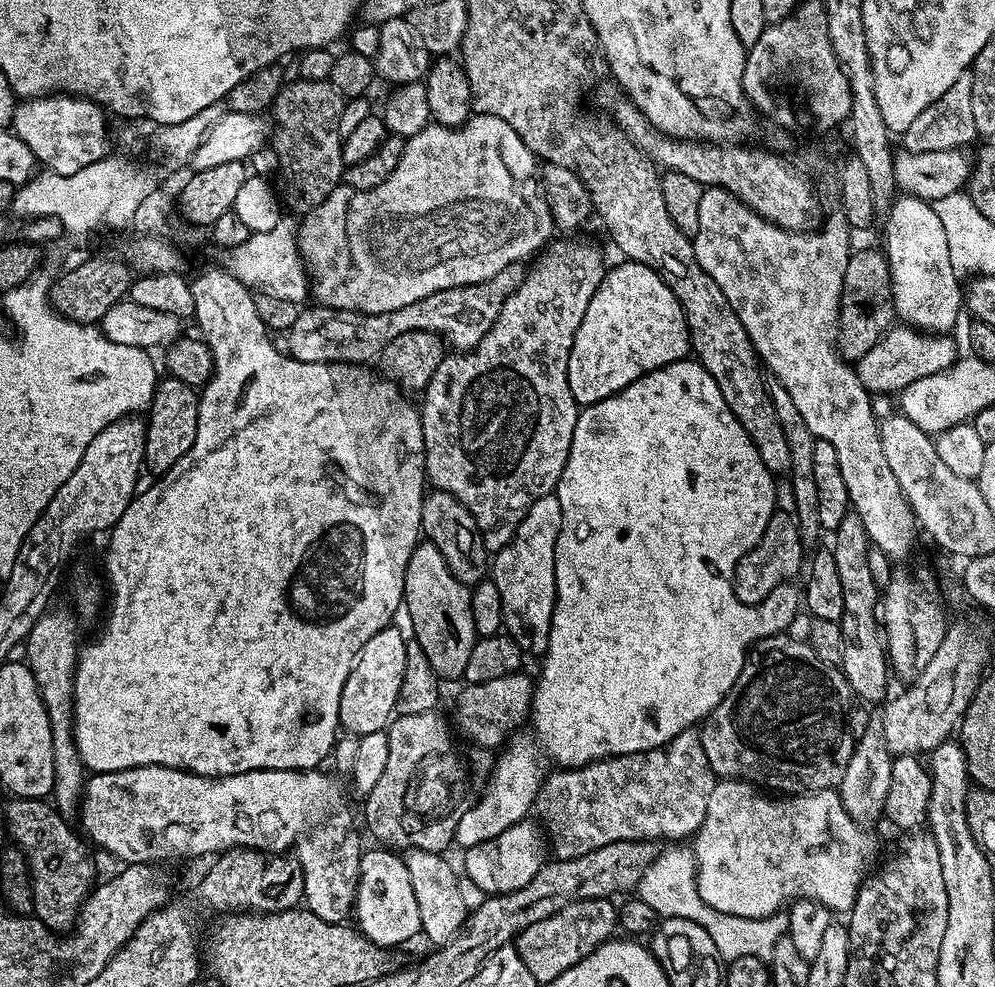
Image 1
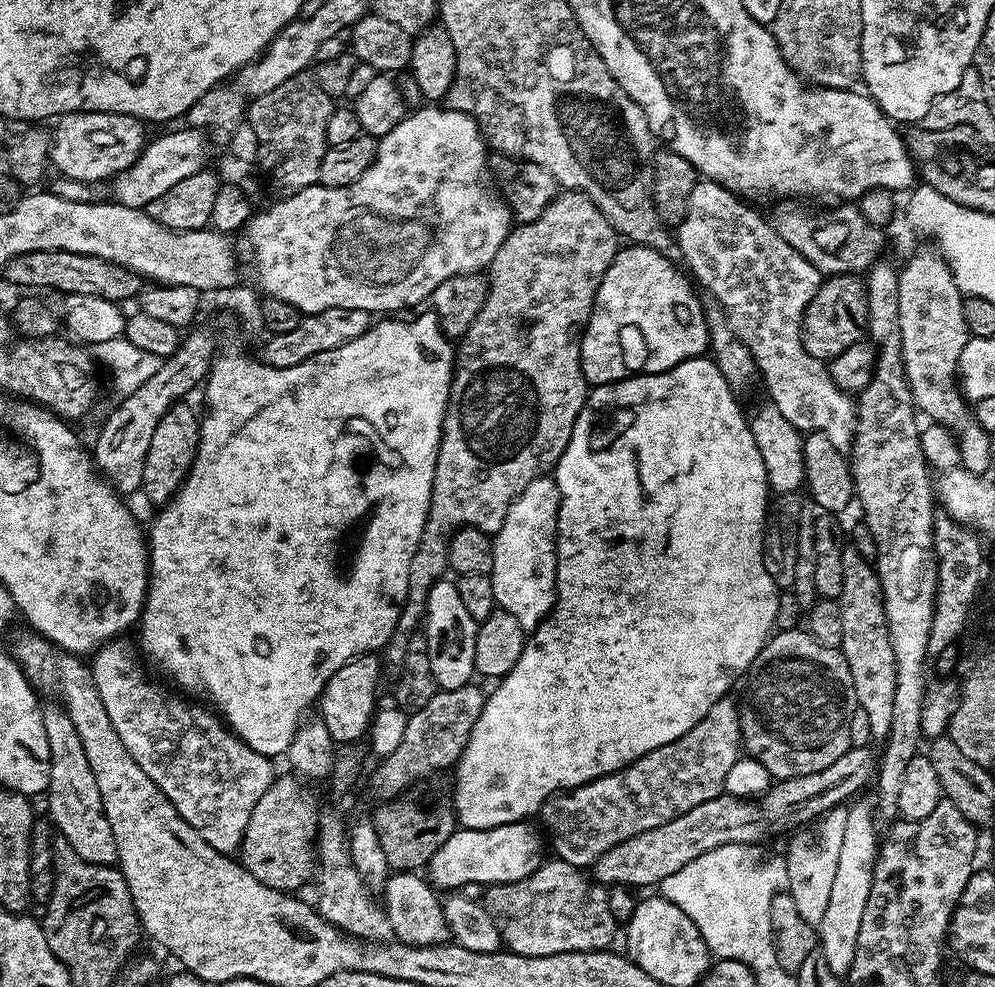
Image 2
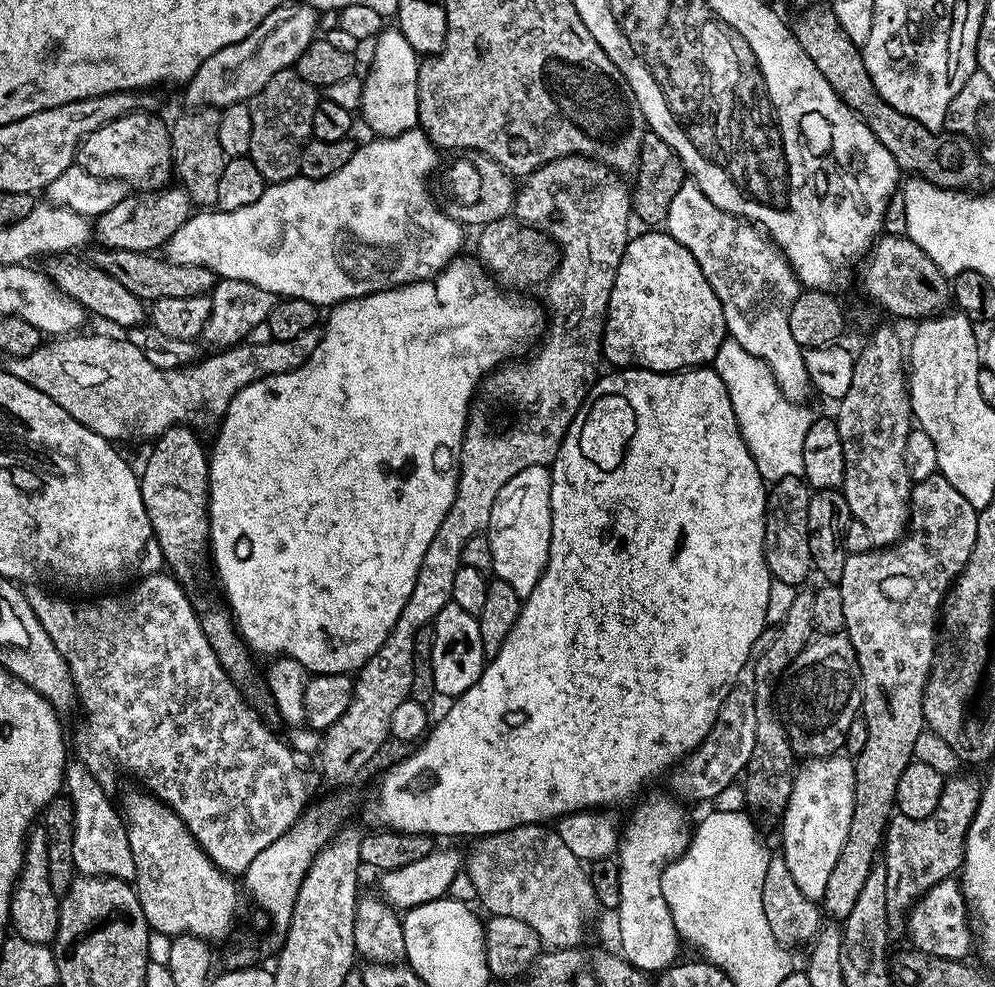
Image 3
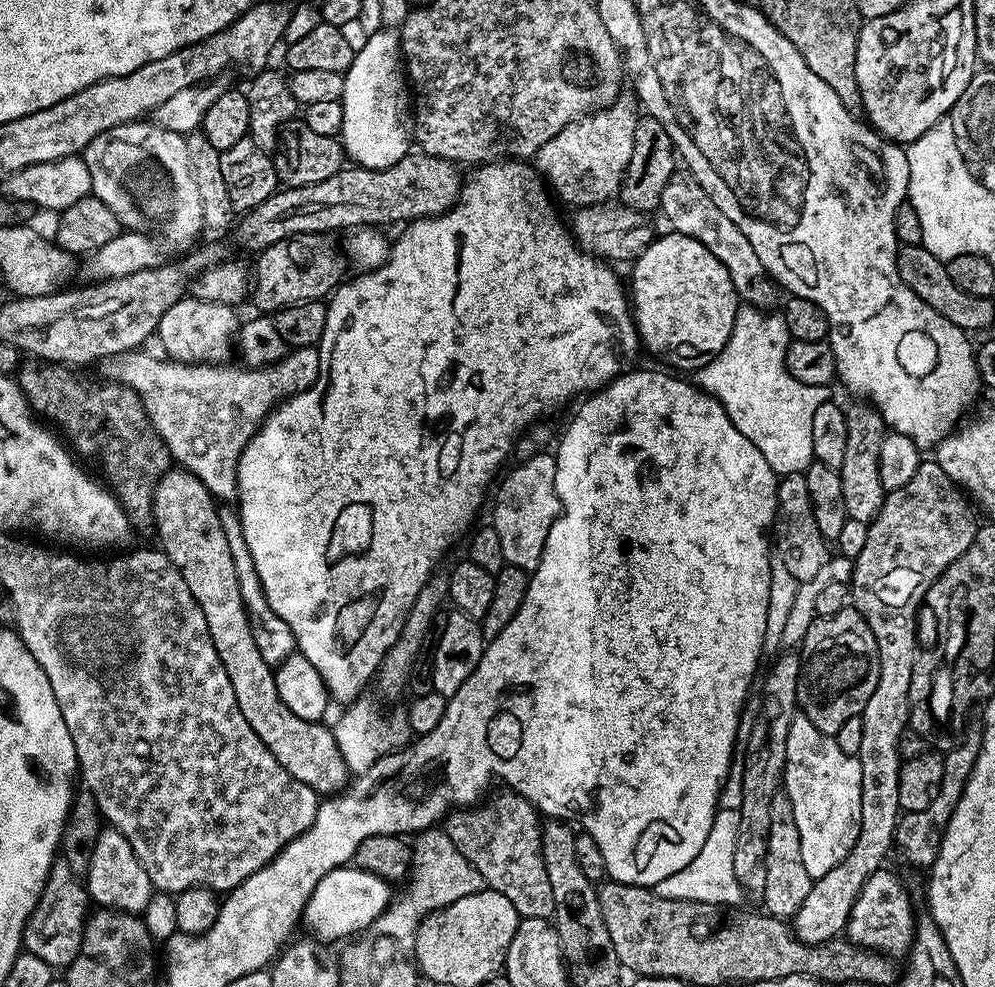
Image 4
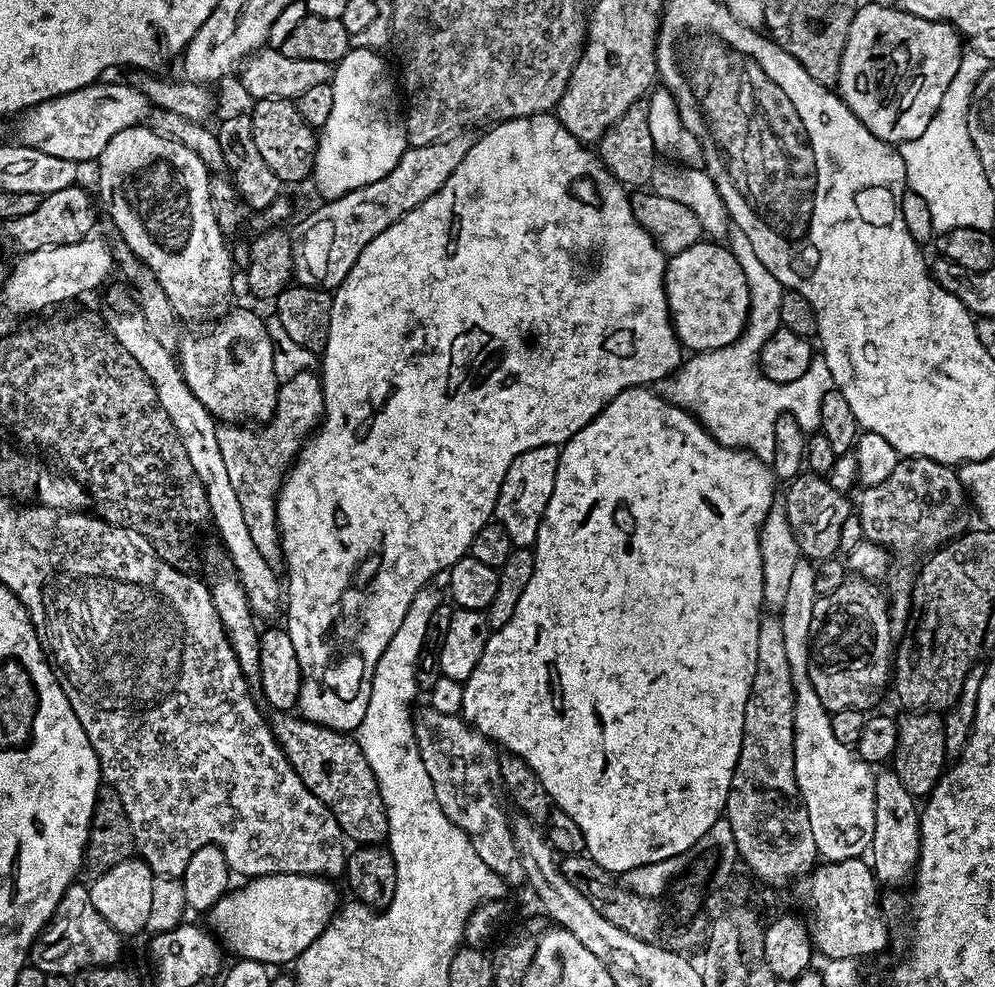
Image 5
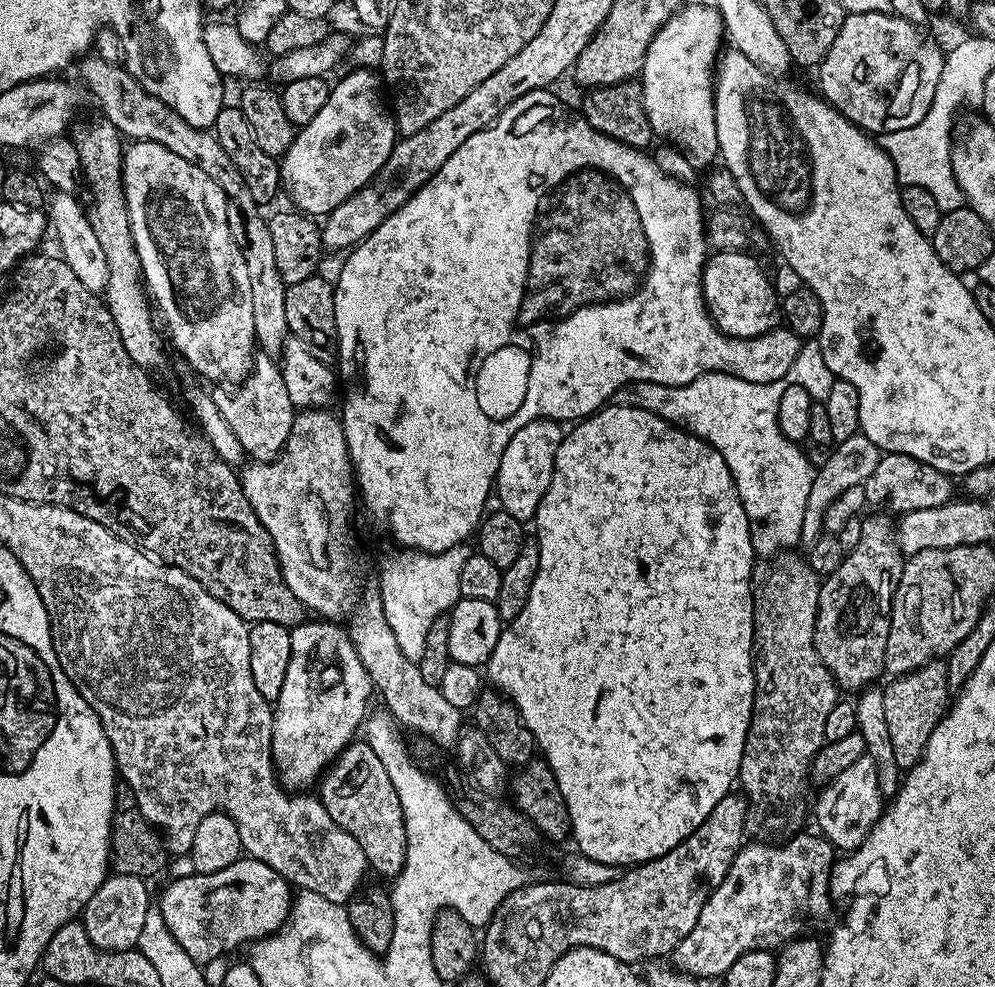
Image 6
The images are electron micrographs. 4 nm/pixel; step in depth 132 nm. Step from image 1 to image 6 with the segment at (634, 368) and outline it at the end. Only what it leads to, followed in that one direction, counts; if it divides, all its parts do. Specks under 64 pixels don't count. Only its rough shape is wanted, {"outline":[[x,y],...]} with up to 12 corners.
{"outline":[[713,251],[704,305],[743,340],[778,324],[778,292],[747,251]]}

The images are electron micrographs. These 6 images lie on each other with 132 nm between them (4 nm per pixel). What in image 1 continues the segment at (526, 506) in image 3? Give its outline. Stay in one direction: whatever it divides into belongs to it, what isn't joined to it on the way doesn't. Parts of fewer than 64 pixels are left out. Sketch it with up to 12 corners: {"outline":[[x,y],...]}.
{"outline":[[538,498],[495,553],[503,631],[536,658],[556,605],[562,506]]}

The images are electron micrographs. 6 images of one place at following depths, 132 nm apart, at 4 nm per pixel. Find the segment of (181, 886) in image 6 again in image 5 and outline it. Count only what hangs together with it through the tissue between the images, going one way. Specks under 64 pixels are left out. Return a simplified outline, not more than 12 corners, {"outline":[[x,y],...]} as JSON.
{"outline":[[275,872],[206,924],[233,957],[291,965],[338,911],[335,883]]}

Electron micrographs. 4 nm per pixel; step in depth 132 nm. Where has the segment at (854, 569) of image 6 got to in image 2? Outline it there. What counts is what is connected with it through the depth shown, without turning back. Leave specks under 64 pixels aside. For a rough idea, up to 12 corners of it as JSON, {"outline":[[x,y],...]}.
{"outline":[[777,631],[746,676],[742,748],[776,780],[852,747],[850,666]]}

